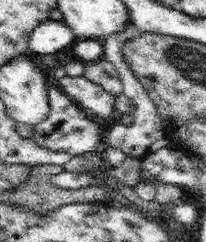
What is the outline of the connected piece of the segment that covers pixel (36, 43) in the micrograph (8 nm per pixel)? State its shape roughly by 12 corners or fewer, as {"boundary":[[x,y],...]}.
{"boundary":[[50,18],[33,30],[29,50],[55,54],[73,44],[73,30]]}

